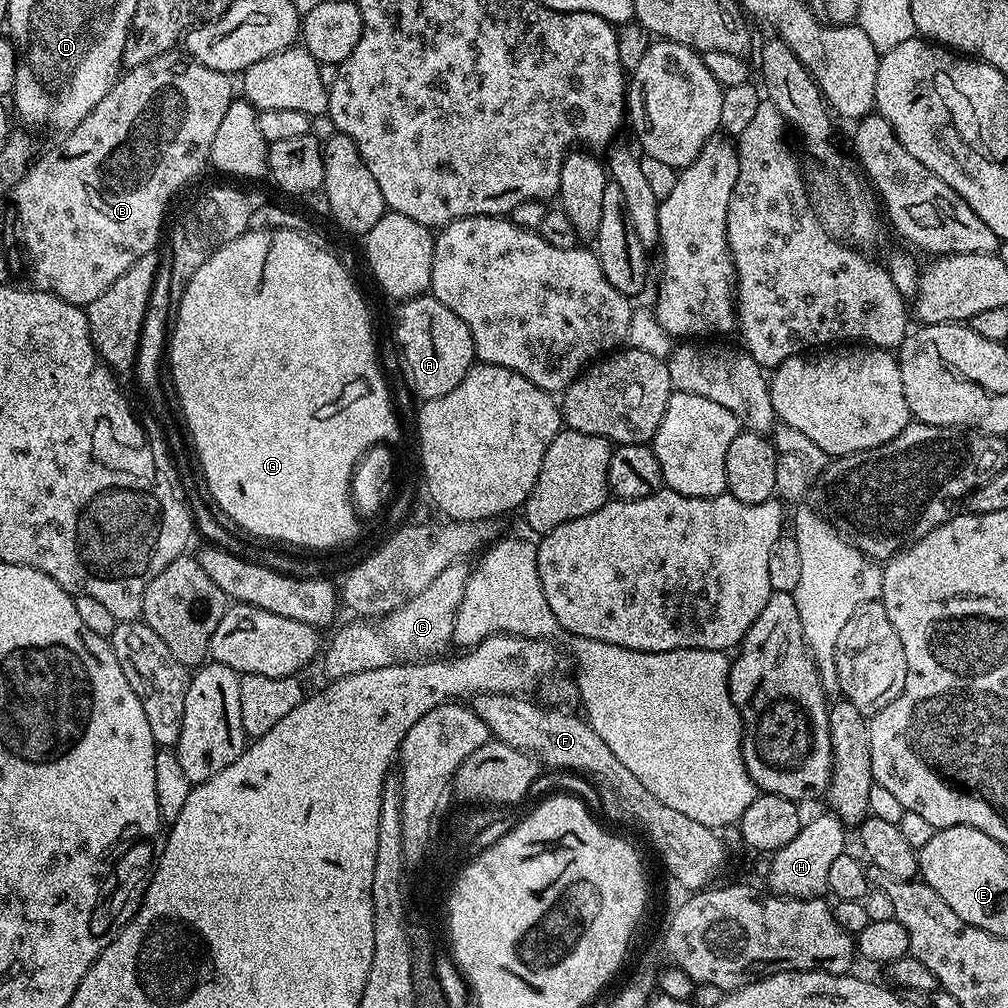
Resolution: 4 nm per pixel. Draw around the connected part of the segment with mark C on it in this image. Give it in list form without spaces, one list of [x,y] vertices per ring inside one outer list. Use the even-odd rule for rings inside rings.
[[[457,562],[446,566],[422,594],[410,598],[402,607],[379,618],[356,618],[353,624],[344,624],[332,637],[327,637],[326,645],[322,654],[322,666],[324,674],[329,681],[341,680],[350,674],[362,674],[362,670],[378,670],[382,666],[399,664],[401,662],[412,662],[417,658],[428,658],[433,654],[440,654],[444,647],[452,644],[454,634],[454,618],[458,614],[458,606],[462,602],[462,594],[466,594],[468,582],[469,565]]]

